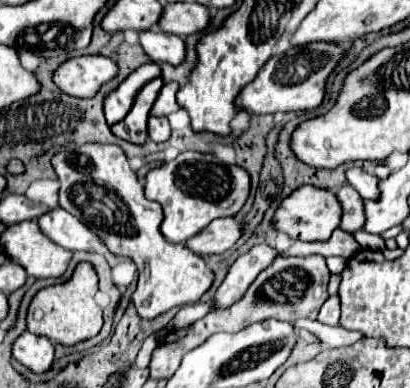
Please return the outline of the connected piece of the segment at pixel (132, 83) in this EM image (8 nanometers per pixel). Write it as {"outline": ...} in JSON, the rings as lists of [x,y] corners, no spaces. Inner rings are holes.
{"outline":[[[155,62],[143,64],[143,66],[139,66],[133,74],[129,74],[129,76],[119,84],[119,88],[113,90],[113,92],[107,96],[107,102],[105,102],[105,118],[107,118],[107,124],[113,126],[113,124],[121,122],[121,120],[129,114],[129,110],[131,110],[131,106],[133,106],[133,102],[135,102],[137,92],[139,92],[147,82],[151,82],[153,78],[159,78],[159,76],[161,76],[161,68],[159,68],[159,64],[155,64]]]}

